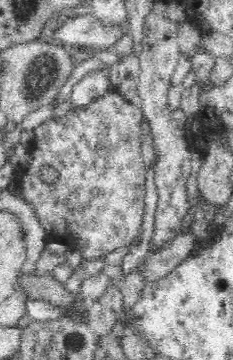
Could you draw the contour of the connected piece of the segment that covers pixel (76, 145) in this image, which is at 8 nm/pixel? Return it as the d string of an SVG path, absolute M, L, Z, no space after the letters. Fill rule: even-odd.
M118 90L92 99L86 106L70 108L66 114L58 118L44 120L34 131L35 138L29 146L32 157L29 164L22 167L24 176L18 176L16 185L21 196L34 208L48 239L64 238L69 244L66 250L70 276L90 276L90 264L94 258L110 254L110 250L118 252L121 247L130 245L141 234L140 226L144 216L145 181L147 166L142 155L142 112L136 101L126 99ZM50 166L58 173L58 182L46 184L41 178L41 171Z

